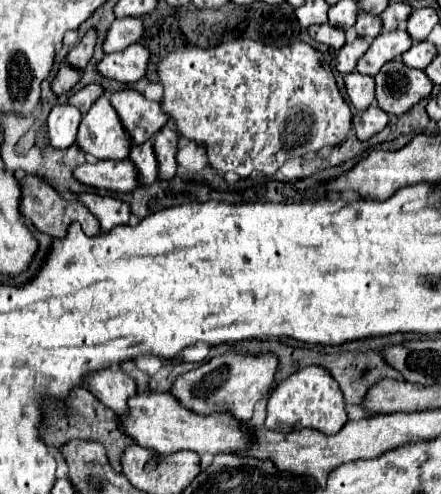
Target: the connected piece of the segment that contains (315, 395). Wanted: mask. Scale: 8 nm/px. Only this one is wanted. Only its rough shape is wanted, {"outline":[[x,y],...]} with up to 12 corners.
{"outline":[[324,367],[270,393],[264,425],[338,433],[344,395]]}

